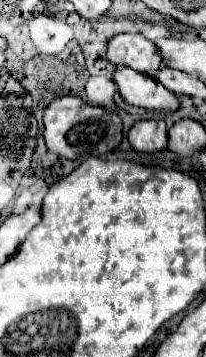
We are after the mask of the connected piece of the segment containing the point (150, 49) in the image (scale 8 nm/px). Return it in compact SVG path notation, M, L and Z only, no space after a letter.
M126 32L110 38L106 58L114 66L130 66L148 76L152 76L160 68L160 56L156 46L142 34Z

